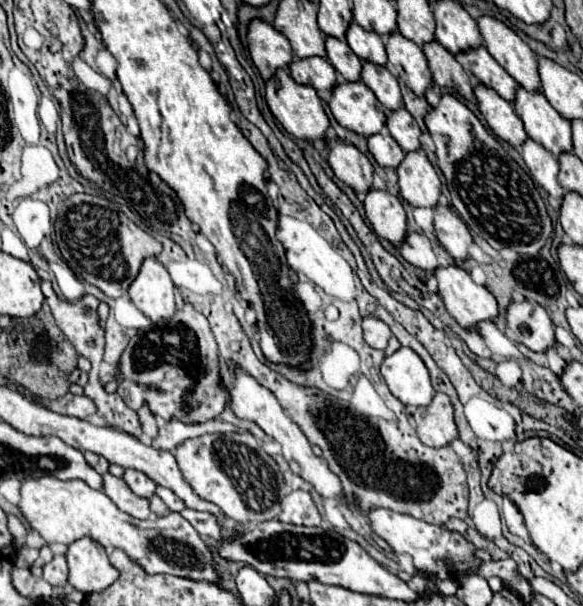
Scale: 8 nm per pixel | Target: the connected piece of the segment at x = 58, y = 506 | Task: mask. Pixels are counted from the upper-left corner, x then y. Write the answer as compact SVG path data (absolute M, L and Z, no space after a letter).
M57 477L23 479L19 509L29 525L47 541L71 545L81 537L91 537L103 547L119 547L133 561L137 561L147 573L171 573L177 577L209 579L219 583L213 571L213 555L195 531L195 527L183 519L179 513L169 513L165 517L153 517L147 521L135 519L121 511L105 493L91 489L81 479L63 481Z

